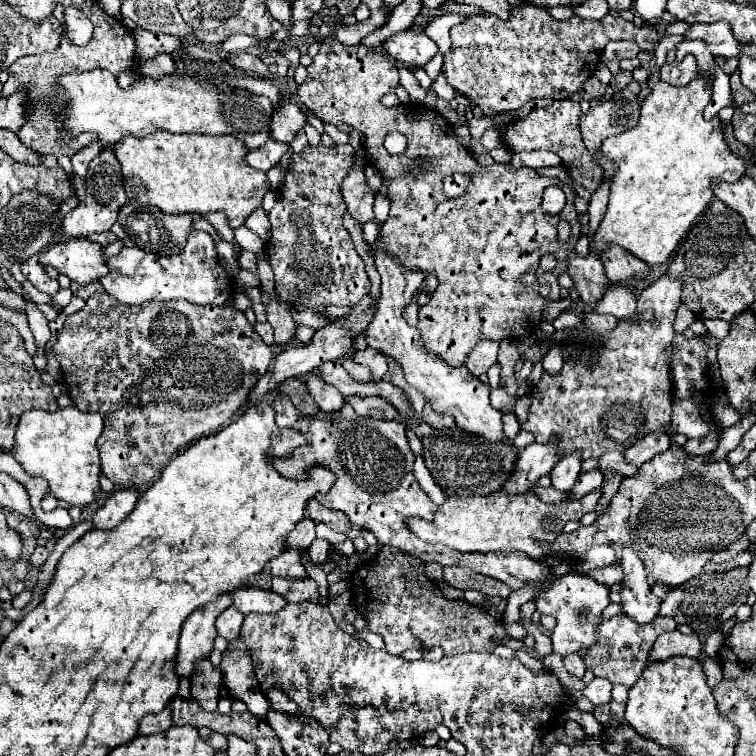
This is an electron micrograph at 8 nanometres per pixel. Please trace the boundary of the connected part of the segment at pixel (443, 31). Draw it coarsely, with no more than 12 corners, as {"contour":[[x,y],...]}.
{"contour":[[459,14],[435,18],[423,32],[441,54],[449,52],[449,28],[463,22]]}

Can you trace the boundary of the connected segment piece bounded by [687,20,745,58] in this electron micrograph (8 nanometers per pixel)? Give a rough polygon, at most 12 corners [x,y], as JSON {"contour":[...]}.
{"contour":[[725,20],[693,24],[687,38],[705,40],[713,56],[739,58],[739,42]]}

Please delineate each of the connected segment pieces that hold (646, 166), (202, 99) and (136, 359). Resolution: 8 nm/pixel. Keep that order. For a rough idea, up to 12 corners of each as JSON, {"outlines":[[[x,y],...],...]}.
{"outlines":[[[707,78],[657,82],[617,164],[595,248],[671,258],[747,160],[705,120]],[[177,72],[67,74],[69,134],[271,140],[269,98]],[[95,294],[53,346],[139,488],[247,402],[245,314]]]}

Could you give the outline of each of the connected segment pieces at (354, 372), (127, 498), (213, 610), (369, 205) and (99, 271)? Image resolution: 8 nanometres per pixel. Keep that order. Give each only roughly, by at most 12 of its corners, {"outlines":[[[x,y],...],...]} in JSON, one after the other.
{"outlines":[[[345,358],[341,364],[357,382],[371,382],[367,366]],[[115,490],[91,518],[111,530],[135,508],[137,490]],[[231,596],[195,610],[181,628],[175,672],[191,678],[211,654]],[[357,158],[341,184],[347,210],[357,222],[373,216],[375,192],[365,184]],[[59,242],[39,262],[81,286],[109,272],[103,246]]]}

